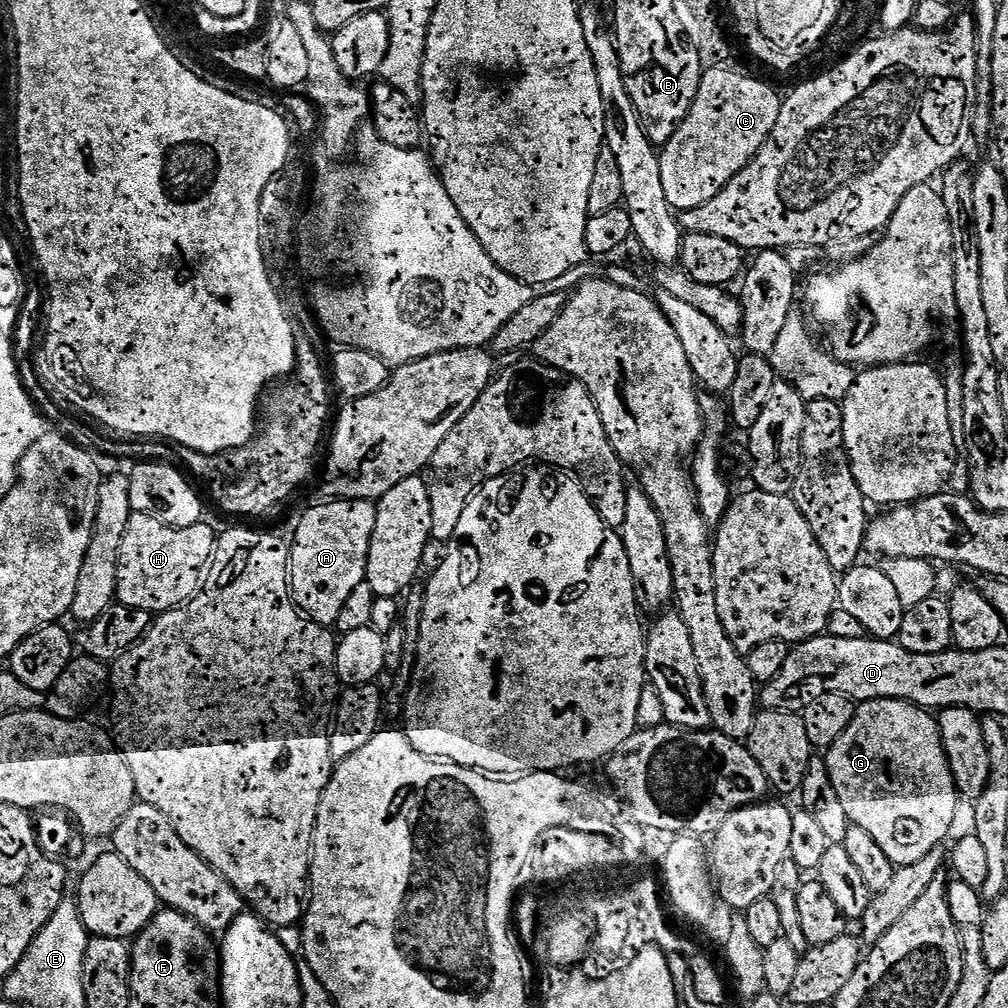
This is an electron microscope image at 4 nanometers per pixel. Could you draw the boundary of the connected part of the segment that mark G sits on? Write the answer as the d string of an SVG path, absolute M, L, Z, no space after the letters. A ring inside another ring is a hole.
M865 700L857 707L850 726L827 749L826 759L842 810L846 810L853 825L870 834L893 865L918 862L930 850L943 845L948 831L953 831L958 793L940 741L940 725L929 709L909 704L907 700Z

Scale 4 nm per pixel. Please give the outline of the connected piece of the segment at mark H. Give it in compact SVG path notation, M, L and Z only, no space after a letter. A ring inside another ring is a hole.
M133 512L118 554L116 600L127 608L146 610L150 614L169 612L187 604L201 591L206 569L216 554L217 539L217 529L212 529L208 522L175 528L158 522L150 514Z

